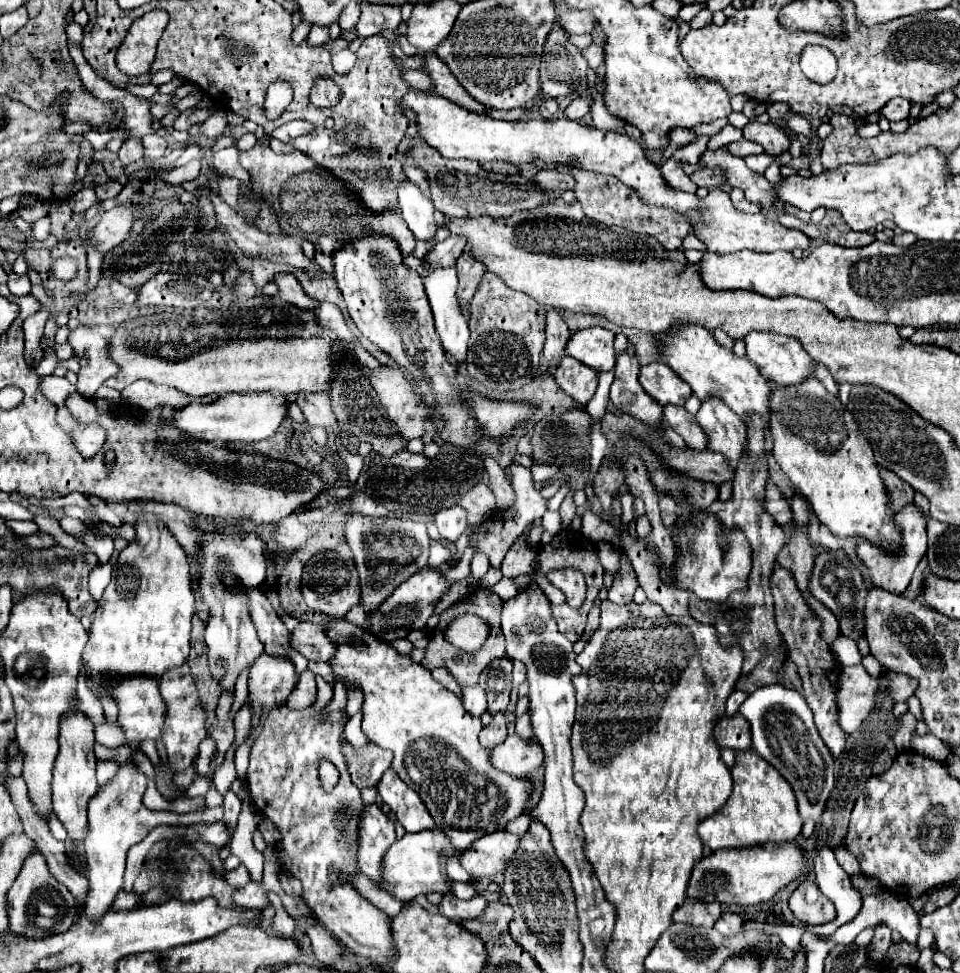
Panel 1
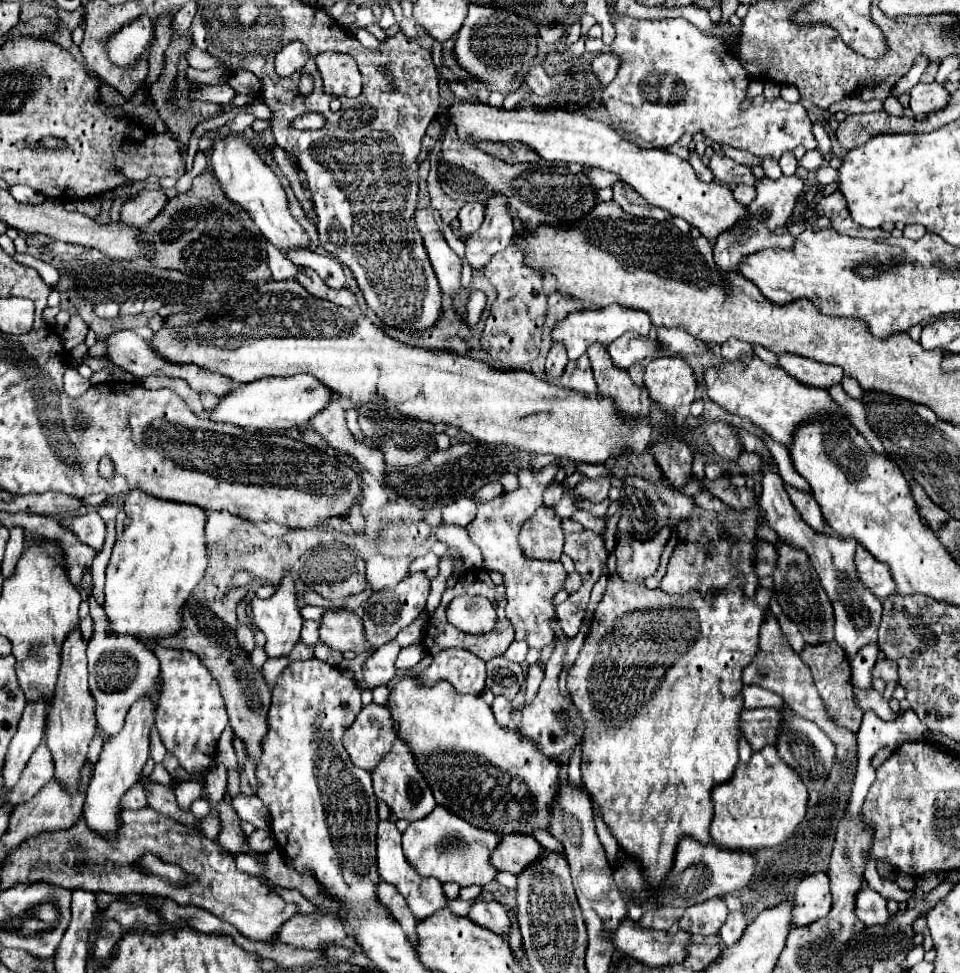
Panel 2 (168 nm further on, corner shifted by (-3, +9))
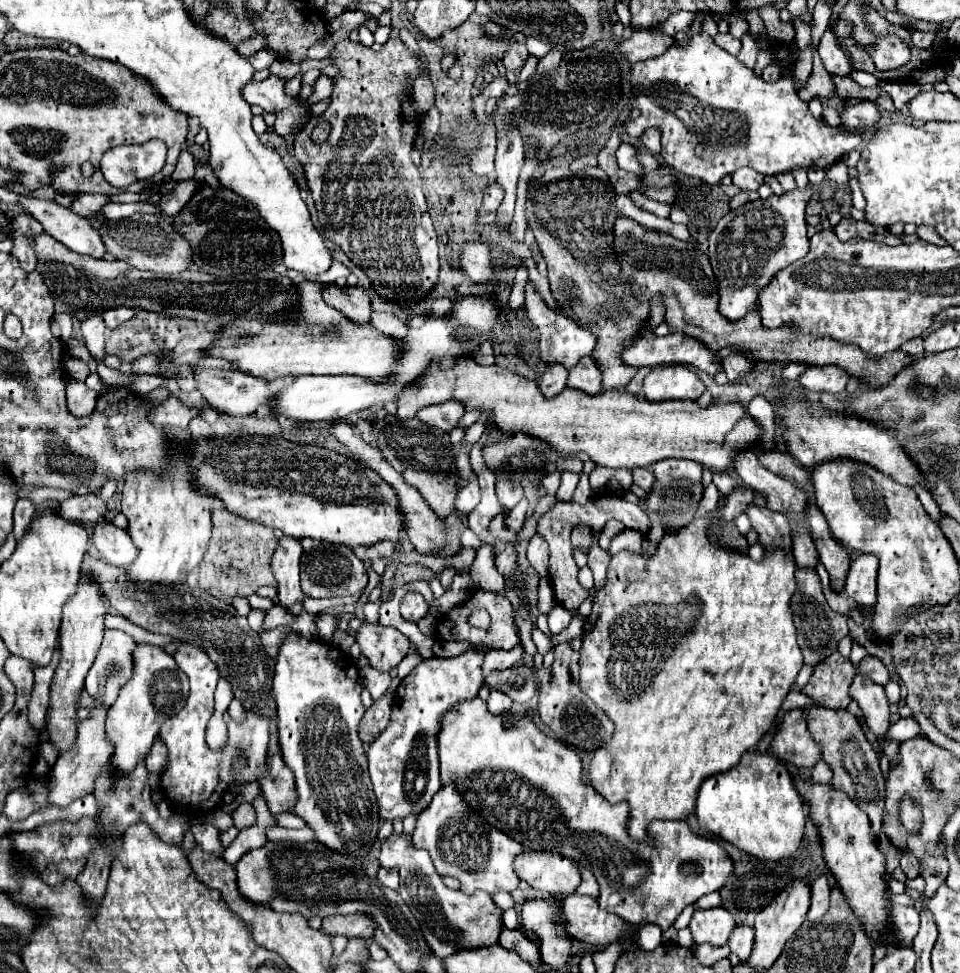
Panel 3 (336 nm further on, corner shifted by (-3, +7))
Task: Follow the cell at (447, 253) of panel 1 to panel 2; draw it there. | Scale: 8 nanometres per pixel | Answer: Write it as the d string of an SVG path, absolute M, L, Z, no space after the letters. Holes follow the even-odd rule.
M467 202L463 208L461 208L461 212L459 212L459 222L461 222L461 230L465 232L465 234L473 234L479 226L481 226L481 222L483 222L483 218L485 218L485 204L483 202Z

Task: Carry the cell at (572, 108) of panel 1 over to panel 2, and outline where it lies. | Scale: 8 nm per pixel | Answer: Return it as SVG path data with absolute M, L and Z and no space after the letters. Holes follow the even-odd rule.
M605 50L605 52L599 52L595 54L595 60L593 60L593 72L597 74L597 78L601 80L601 86L607 88L607 84L611 84L611 80L615 78L617 70L619 70L619 56L611 50Z

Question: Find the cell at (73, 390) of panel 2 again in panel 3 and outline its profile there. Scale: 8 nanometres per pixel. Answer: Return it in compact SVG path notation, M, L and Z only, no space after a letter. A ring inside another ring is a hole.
M81 380L67 382L67 406L75 416L89 416L95 410L97 392L89 390Z

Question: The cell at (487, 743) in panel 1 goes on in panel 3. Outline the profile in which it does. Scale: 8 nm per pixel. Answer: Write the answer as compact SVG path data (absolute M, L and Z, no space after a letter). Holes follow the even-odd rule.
M491 690L491 696L489 696L487 704L489 704L489 712L493 712L493 714L497 714L497 716L499 716L499 714L509 712L509 708L511 708L511 698L509 698L509 696L505 696L503 692Z

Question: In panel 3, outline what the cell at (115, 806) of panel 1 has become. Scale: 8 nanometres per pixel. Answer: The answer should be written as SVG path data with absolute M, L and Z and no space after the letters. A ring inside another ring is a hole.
M137 644L137 650L133 652L135 656L135 674L133 678L121 688L121 694L113 708L109 708L107 718L105 718L105 728L107 728L107 740L113 746L111 754L111 766L115 778L121 778L133 768L147 758L151 752L153 740L159 734L161 724L179 712L189 696L189 680L187 676L177 668L173 656L165 654L159 646L147 646L147 644Z

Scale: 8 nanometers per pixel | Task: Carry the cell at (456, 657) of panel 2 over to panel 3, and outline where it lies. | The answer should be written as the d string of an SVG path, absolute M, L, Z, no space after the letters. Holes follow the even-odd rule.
M467 650L455 658L433 656L431 660L423 660L417 668L413 668L413 672L407 678L403 678L395 694L389 726L367 748L369 774L371 774L373 790L377 796L377 804L379 804L379 816L383 820L395 820L395 818L405 818L409 814L421 814L423 808L427 808L429 800L433 800L433 796L439 792L441 782L439 782L439 762L437 762L437 750L435 750L437 730L439 730L437 724L441 714L453 708L457 702L477 696L479 688L483 686L483 672L481 672L483 656L485 652L481 650Z

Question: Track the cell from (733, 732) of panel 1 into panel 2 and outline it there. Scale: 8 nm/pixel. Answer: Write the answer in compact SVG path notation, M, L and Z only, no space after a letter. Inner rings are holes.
M757 708L743 710L741 730L749 740L753 752L759 752L767 744L775 744L783 722L783 712L777 708Z

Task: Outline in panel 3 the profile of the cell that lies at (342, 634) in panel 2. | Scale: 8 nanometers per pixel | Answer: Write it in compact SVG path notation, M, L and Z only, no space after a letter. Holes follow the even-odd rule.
M367 620L361 622L355 640L361 654L371 662L373 668L381 672L389 672L393 666L397 666L409 650L409 638L399 630Z

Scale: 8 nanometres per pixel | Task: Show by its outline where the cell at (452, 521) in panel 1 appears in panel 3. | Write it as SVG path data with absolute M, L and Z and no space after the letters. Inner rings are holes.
M471 480L471 482L459 492L459 496L457 496L457 500L455 500L455 510L457 510L459 514L467 516L467 514L477 506L479 498L481 498L481 496L479 496L477 480Z

